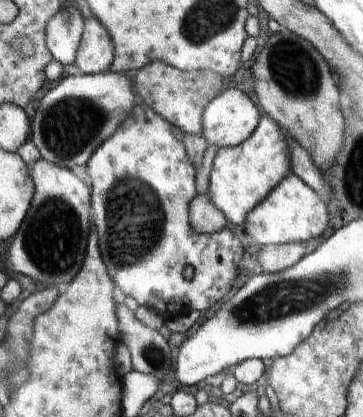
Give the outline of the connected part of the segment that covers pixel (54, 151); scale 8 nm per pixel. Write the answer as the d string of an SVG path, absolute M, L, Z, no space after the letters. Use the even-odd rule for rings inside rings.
M103 72L91 75L70 75L54 88L42 93L30 132L31 141L46 162L72 170L82 182L91 184L87 162L100 144L110 138L139 100L132 88L131 75Z

